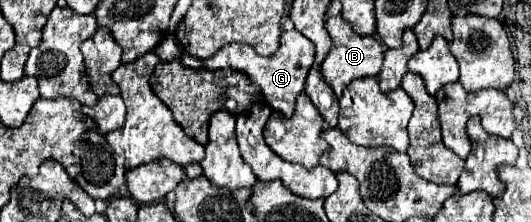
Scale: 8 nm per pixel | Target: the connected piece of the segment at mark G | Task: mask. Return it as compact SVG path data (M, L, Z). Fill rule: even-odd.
M289 30L289 32L283 32L281 36L281 46L279 50L273 54L273 56L259 56L249 44L239 44L239 42L233 42L233 44L227 44L223 46L215 56L211 56L209 60L205 60L205 68L207 70L219 70L219 68L225 68L225 66L231 66L235 70L241 70L245 72L251 82L255 82L257 86L261 86L263 90L263 98L267 102L267 106L271 106L273 110L279 110L283 112L283 116L291 116L293 110L295 110L295 98L303 92L305 88L305 78L307 78L307 72L311 68L315 60L315 52L313 52L313 42L307 40L301 32L297 30Z

